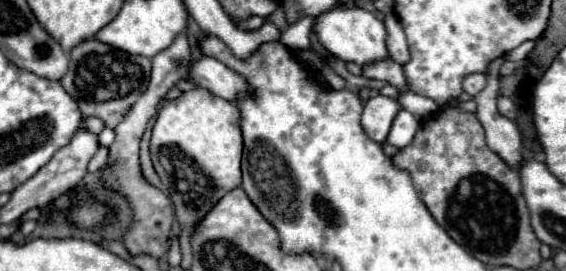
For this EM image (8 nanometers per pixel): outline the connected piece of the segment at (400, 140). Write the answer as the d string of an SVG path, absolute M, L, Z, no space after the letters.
M400 109L396 119L394 119L394 123L392 123L392 129L388 133L386 143L402 149L402 147L412 143L412 137L416 135L419 127L420 123L412 113L408 113L406 109Z

